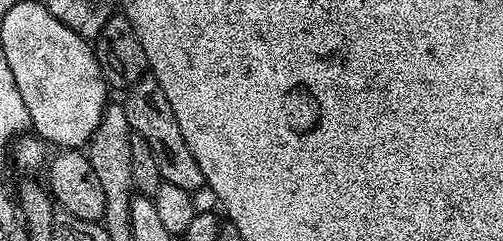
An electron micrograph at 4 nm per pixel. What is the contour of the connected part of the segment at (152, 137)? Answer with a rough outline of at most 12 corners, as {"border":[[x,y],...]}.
{"border":[[151,77],[123,100],[133,132],[150,145],[161,180],[193,193],[202,169],[174,109]]}

